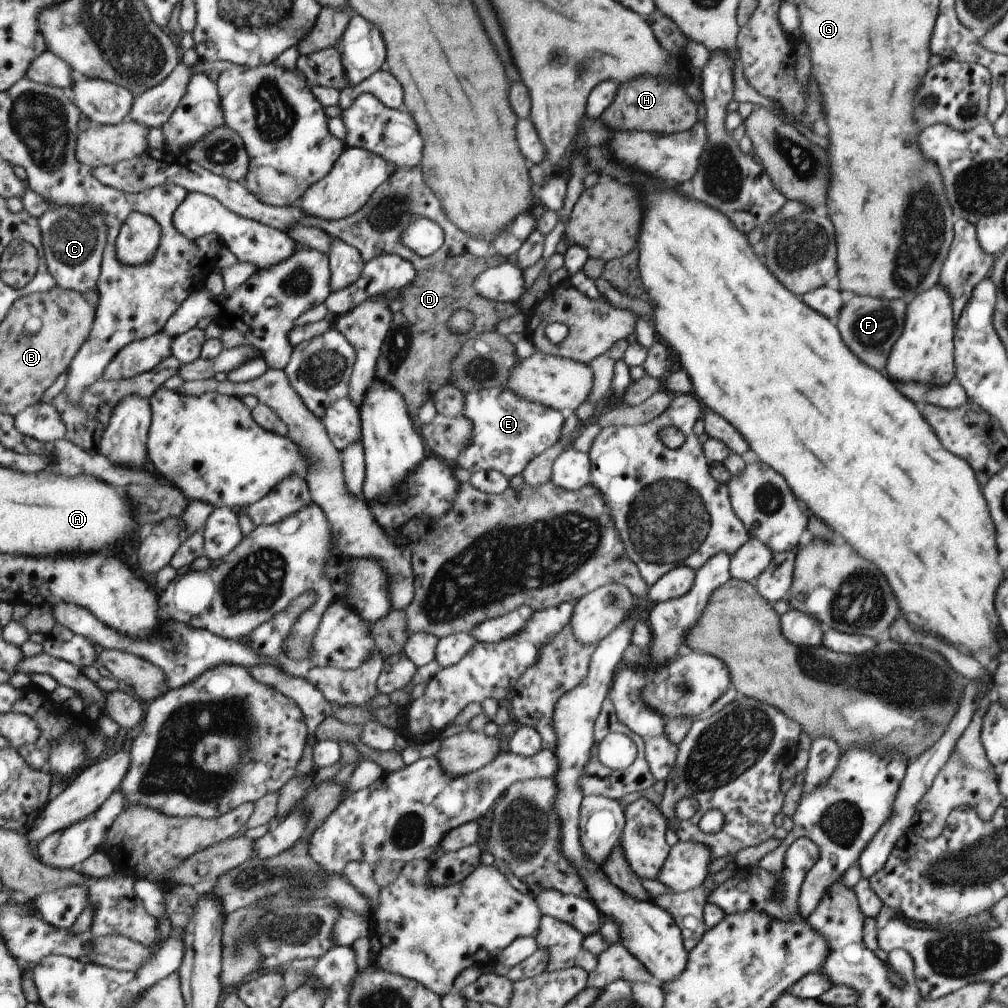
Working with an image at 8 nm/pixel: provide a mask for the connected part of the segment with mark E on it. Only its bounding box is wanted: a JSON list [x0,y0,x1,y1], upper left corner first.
[456,387,564,479]

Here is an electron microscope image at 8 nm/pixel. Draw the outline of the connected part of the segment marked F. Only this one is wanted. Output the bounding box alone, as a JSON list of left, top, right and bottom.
[835,295,906,372]

